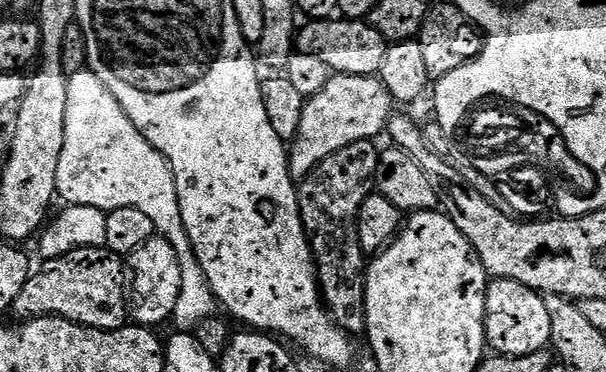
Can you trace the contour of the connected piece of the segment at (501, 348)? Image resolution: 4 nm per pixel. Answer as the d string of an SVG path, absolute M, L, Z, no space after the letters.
M493 279L484 290L484 336L487 347L501 356L529 356L535 352L545 351L549 347L548 340L550 344L553 339L554 327L552 328L552 316L544 305L544 299L541 293L517 280Z

